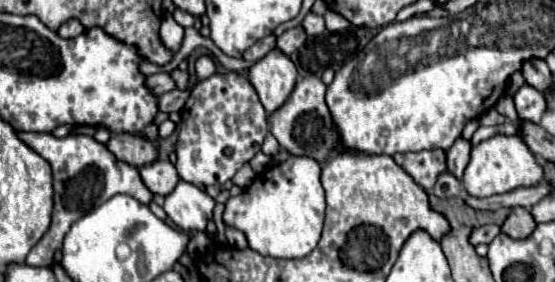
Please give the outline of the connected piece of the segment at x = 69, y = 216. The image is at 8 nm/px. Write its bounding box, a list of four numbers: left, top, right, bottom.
[17,132,151,266]

